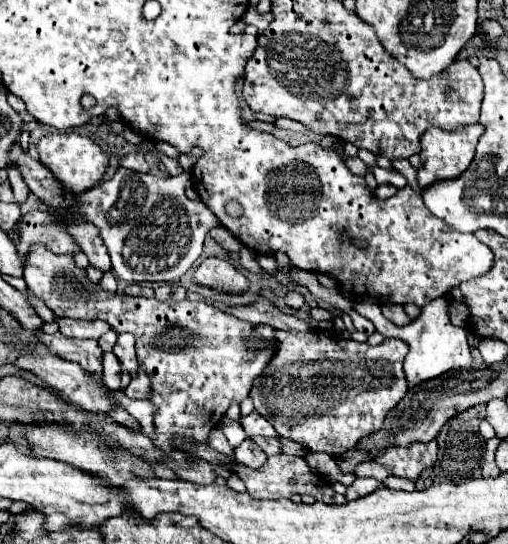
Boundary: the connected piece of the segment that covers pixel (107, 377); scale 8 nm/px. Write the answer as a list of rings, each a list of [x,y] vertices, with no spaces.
[[[104,352],[104,384],[110,390],[120,390],[120,362],[116,360],[116,356],[112,352]]]

